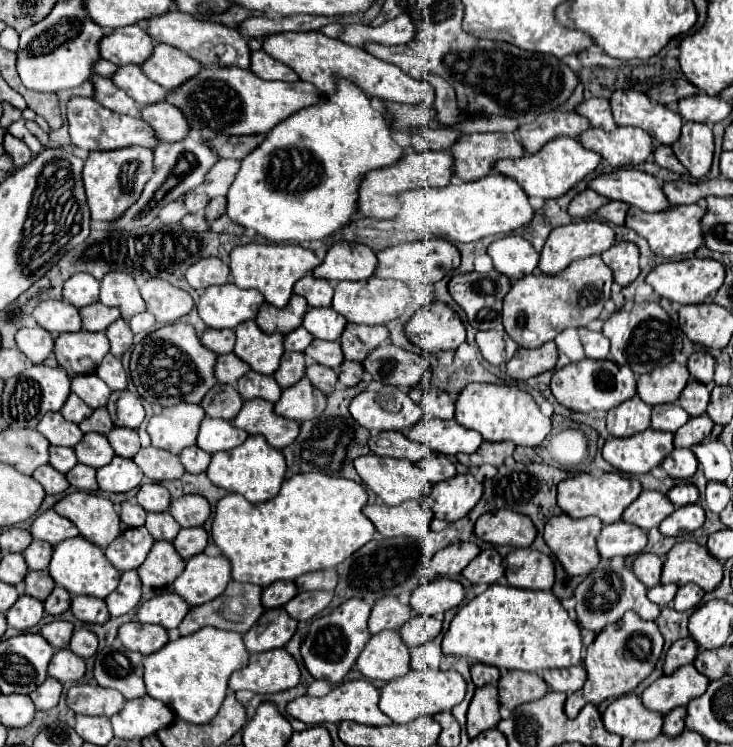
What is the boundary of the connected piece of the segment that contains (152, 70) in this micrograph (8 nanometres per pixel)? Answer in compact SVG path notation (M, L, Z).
M158 43L152 55L140 65L146 77L164 85L168 91L174 89L174 85L182 85L182 81L194 77L200 67L202 65L198 61L166 43Z

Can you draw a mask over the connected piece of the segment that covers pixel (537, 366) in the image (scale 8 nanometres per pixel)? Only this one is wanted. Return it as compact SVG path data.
M554 341L538 349L518 349L516 355L506 363L506 373L512 379L530 379L544 371L552 371L558 359Z

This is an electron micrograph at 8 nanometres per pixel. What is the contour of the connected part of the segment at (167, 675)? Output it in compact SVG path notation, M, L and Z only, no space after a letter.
M202 627L200 631L168 641L160 651L144 657L144 683L150 697L164 701L170 709L188 723L208 723L216 717L226 691L228 679L234 671L246 667L248 651L242 635L216 627Z

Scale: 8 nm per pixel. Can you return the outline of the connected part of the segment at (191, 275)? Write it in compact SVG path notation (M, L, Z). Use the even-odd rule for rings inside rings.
M208 257L208 259L202 259L202 261L194 263L186 271L186 281L196 291L202 291L202 289L206 289L210 285L228 283L230 281L230 269L228 269L228 265L222 259Z

